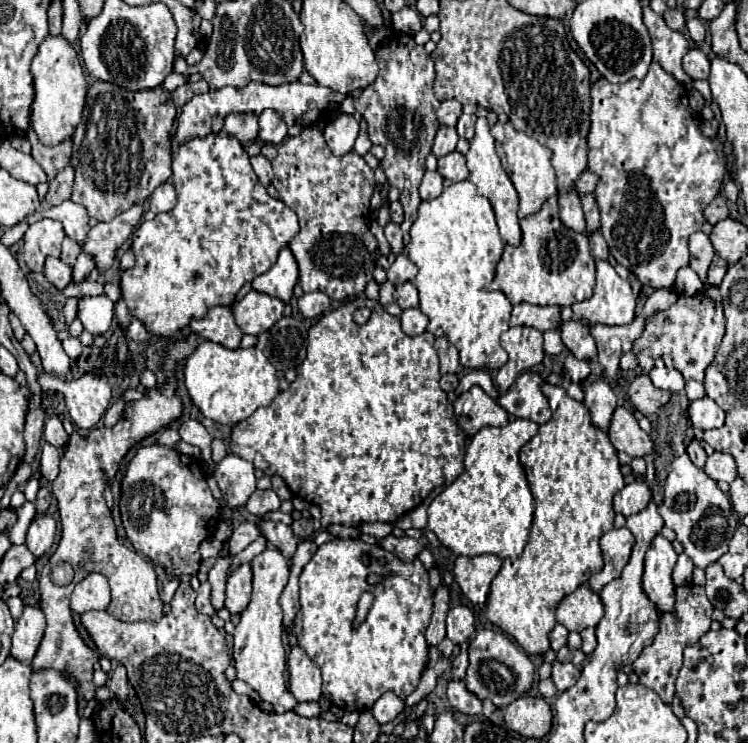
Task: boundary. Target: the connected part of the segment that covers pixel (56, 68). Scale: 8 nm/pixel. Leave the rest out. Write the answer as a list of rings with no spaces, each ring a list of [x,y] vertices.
[[[49,35],[39,45],[39,53],[31,63],[31,73],[35,83],[35,99],[31,103],[31,115],[29,115],[31,129],[35,131],[37,139],[43,145],[55,147],[61,141],[69,139],[75,133],[75,127],[79,125],[87,95],[84,69],[77,59],[75,49],[61,35],[57,37]]]

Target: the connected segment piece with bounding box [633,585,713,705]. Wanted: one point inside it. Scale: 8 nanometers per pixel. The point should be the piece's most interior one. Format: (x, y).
(657, 666)

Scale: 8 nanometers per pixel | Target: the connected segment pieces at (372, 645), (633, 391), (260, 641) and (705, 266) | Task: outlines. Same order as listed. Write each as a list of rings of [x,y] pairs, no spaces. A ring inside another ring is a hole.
[[[333,539],[333,541],[323,543],[323,545],[317,549],[317,553],[313,555],[313,559],[305,565],[305,569],[303,569],[303,573],[301,573],[301,577],[299,577],[299,585],[301,585],[301,595],[299,595],[299,597],[301,597],[301,599],[299,599],[301,609],[299,609],[299,613],[295,615],[295,621],[293,621],[293,625],[291,625],[291,633],[293,633],[295,641],[297,641],[297,645],[299,645],[299,647],[313,659],[313,663],[321,669],[321,675],[323,675],[323,697],[325,697],[325,699],[329,699],[333,705],[337,705],[337,707],[343,709],[343,711],[359,711],[359,713],[361,713],[361,711],[369,711],[369,709],[373,707],[375,699],[379,699],[379,697],[381,697],[383,693],[387,693],[387,691],[395,693],[399,699],[405,699],[405,697],[419,685],[419,677],[421,677],[423,669],[427,667],[427,655],[429,655],[429,647],[427,647],[427,641],[425,641],[425,629],[427,629],[427,625],[429,625],[429,621],[431,621],[431,613],[433,613],[433,589],[429,587],[429,573],[427,573],[425,565],[421,563],[419,557],[415,557],[411,563],[403,563],[397,555],[393,555],[393,553],[389,553],[389,551],[385,551],[385,549],[381,549],[379,545],[367,545],[367,543],[363,543],[361,539]],[[365,553],[369,555],[369,563],[363,561],[363,555],[365,555]],[[365,591],[371,591],[371,593],[373,593],[373,607],[369,609],[365,621],[359,623],[359,627],[353,627],[355,615],[357,615],[357,603],[359,603],[361,593],[365,593]]]
[[[647,375],[635,377],[635,379],[631,381],[627,393],[629,393],[629,399],[631,399],[631,403],[635,405],[635,409],[641,411],[645,417],[653,415],[653,413],[655,413],[659,407],[663,407],[663,405],[669,401],[669,397],[671,397],[669,391],[659,391],[659,389],[651,383],[651,379],[649,379]]]
[[[267,545],[267,549],[251,561],[252,592],[249,607],[241,613],[241,621],[235,629],[233,641],[233,663],[237,669],[237,679],[251,685],[259,697],[273,705],[275,713],[291,711],[297,701],[287,691],[285,685],[285,651],[281,643],[283,635],[283,613],[279,605],[279,595],[289,577],[289,561],[281,555],[277,547]]]
[[[701,231],[693,233],[689,237],[689,253],[691,253],[691,269],[699,275],[699,279],[703,283],[707,283],[707,271],[709,271],[709,265],[713,263],[713,257],[715,257],[715,249],[709,241],[709,237]]]

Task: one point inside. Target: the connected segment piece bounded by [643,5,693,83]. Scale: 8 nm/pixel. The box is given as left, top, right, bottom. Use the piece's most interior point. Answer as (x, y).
(669, 46)

